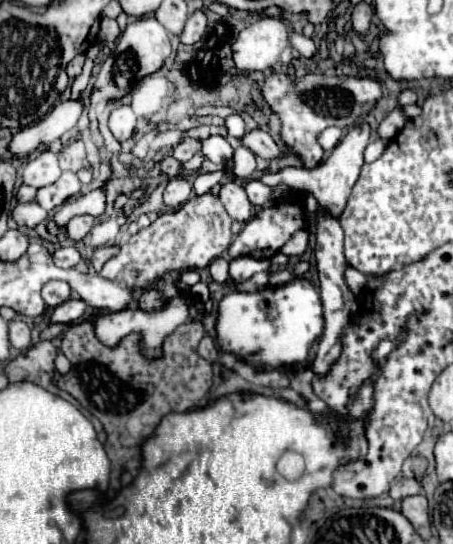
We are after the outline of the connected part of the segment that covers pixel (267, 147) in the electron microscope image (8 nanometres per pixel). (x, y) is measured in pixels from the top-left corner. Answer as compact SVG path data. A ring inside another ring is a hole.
M260 129L246 131L244 137L242 137L242 143L244 143L244 147L248 147L254 155L260 155L260 157L264 157L264 159L274 159L274 157L278 157L278 145L276 145L276 141L274 141L266 131L260 131Z

